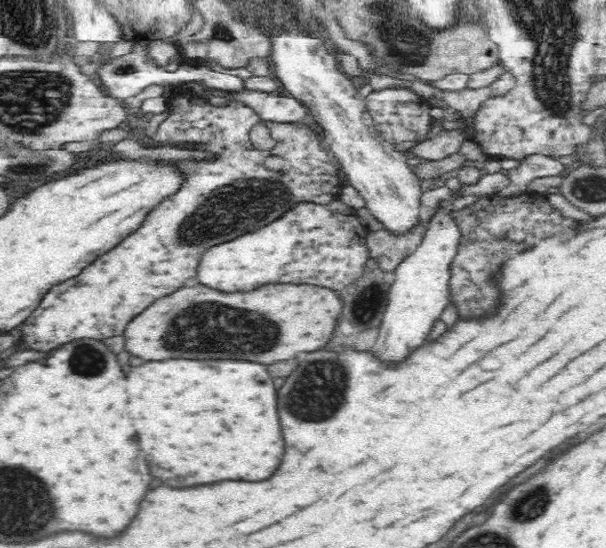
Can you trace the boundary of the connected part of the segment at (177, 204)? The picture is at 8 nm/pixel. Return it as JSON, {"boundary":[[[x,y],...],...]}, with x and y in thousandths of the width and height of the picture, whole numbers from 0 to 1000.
{"boundary":[[[305,151],[281,164],[274,199],[282,210],[262,228],[252,257],[315,257],[325,265],[302,265],[295,272],[355,279],[355,290],[289,294],[292,308],[305,319],[299,345],[289,356],[272,359],[256,385],[243,389],[223,425],[206,432],[173,465],[163,465],[134,495],[134,502],[91,520],[68,542],[64,557],[33,595],[41,637],[79,644],[124,620],[200,611],[206,593],[233,571],[233,564],[243,564],[256,546],[299,527],[309,509],[318,505],[325,476],[345,447],[361,447],[365,440],[381,440],[384,432],[424,422],[488,378],[490,367],[483,367],[467,334],[483,338],[493,308],[477,305],[480,312],[467,323],[457,301],[450,301],[450,308],[441,305],[441,290],[477,286],[477,276],[490,276],[490,265],[503,265],[500,254],[513,254],[513,235],[490,223],[441,221],[437,228],[447,250],[460,254],[460,261],[447,276],[424,276],[411,257],[411,235],[431,221],[417,199],[388,184],[391,177],[376,170],[378,188],[371,195],[355,195],[343,184],[338,188],[338,177],[315,166],[318,162]]]}

